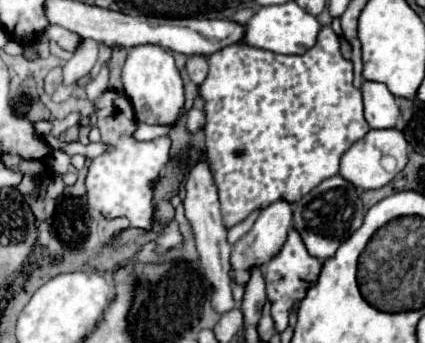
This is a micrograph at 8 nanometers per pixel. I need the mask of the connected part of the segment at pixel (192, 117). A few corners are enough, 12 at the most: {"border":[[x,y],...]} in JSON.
{"border":[[198,97],[186,113],[190,131],[204,127],[204,101]]}

